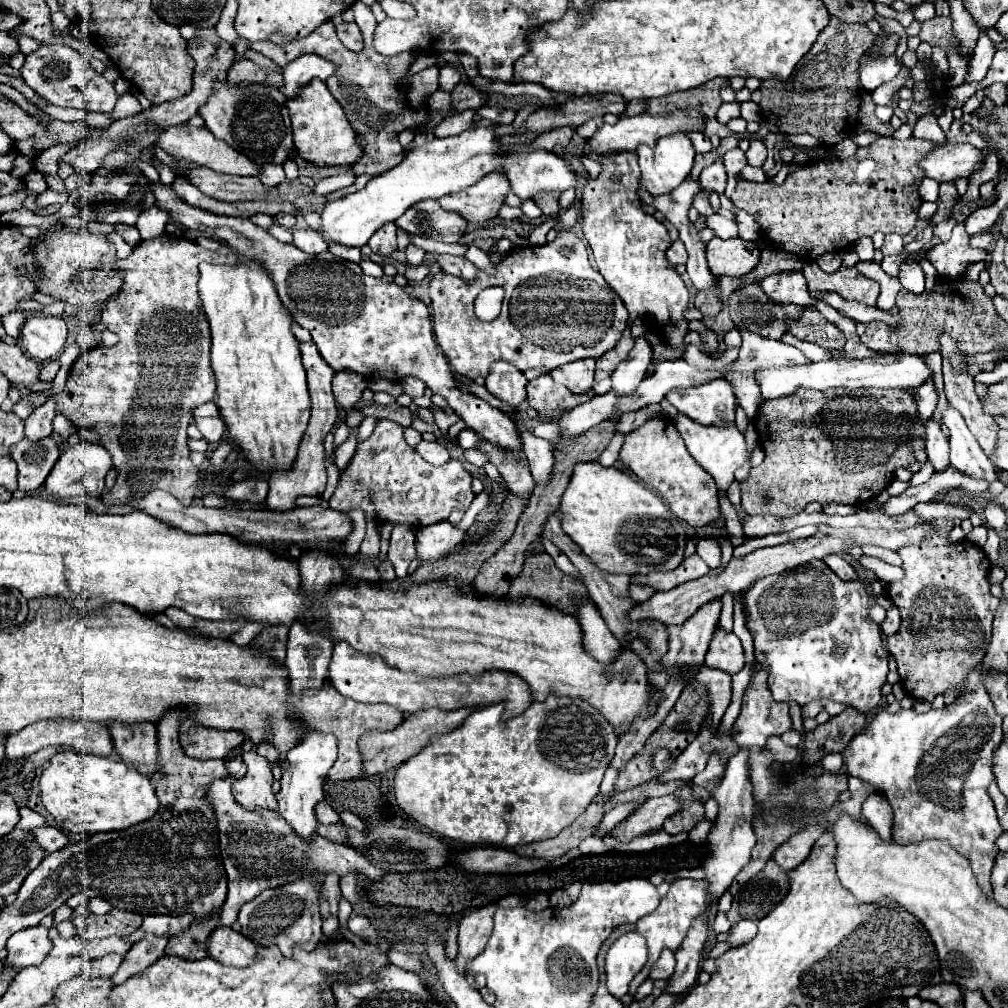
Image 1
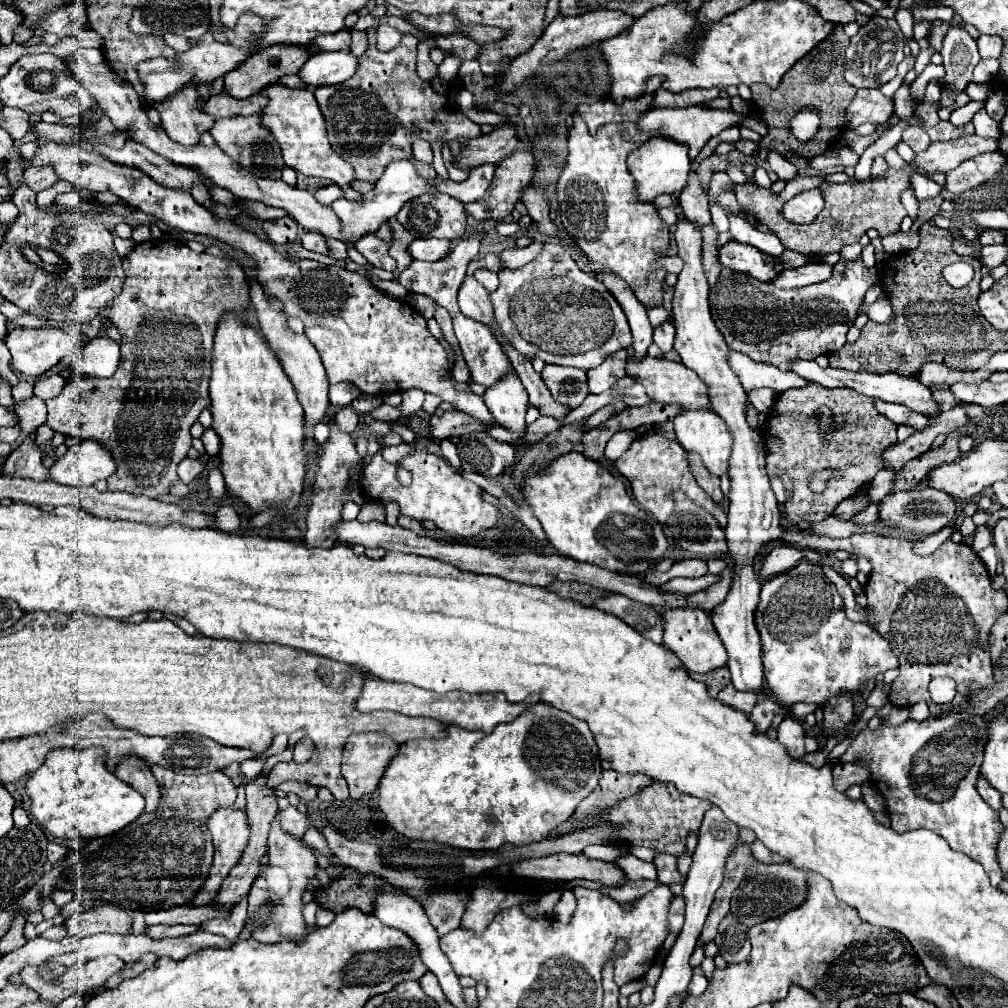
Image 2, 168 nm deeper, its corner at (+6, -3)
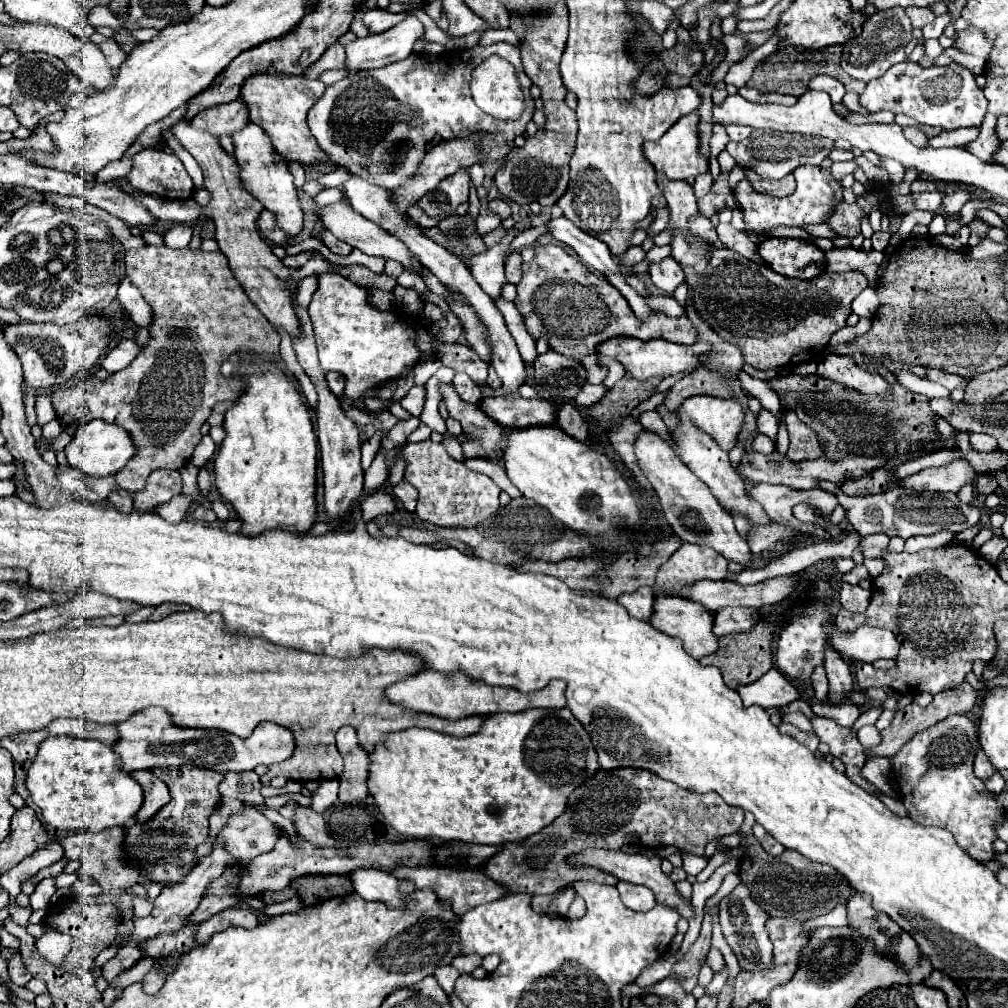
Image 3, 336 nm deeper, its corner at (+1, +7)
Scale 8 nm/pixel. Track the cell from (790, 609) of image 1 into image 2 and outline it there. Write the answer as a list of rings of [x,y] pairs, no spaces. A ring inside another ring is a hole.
[[[800,562],[788,572],[776,574],[762,582],[760,604],[756,608],[756,628],[762,636],[762,652],[764,652],[764,678],[766,684],[782,704],[808,702],[816,706],[824,706],[830,698],[842,694],[858,694],[862,684],[874,682],[878,674],[898,668],[898,660],[890,648],[890,644],[868,624],[852,622],[844,614],[844,602],[838,590],[822,572],[820,564]]]

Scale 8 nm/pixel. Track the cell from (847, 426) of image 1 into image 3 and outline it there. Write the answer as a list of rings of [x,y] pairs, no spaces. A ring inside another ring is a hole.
[[[793,412],[785,414],[785,424],[789,430],[789,440],[791,440],[789,450],[787,450],[789,460],[799,462],[799,460],[823,456],[823,450],[819,446],[817,436],[813,434],[813,430],[809,430],[805,424],[801,424]]]

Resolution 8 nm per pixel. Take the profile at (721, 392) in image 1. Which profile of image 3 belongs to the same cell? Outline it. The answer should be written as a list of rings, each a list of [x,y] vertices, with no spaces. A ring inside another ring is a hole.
[[[629,338],[629,340],[605,340],[605,344],[601,344],[601,348],[597,348],[599,354],[609,356],[613,360],[619,360],[623,364],[623,368],[627,368],[625,372],[629,372],[635,380],[649,380],[653,376],[675,376],[681,372],[689,372],[695,370],[699,366],[697,354],[705,352],[705,348],[709,348],[709,344],[693,344],[693,346],[681,346],[681,344],[671,344],[665,340],[637,340],[637,338]]]

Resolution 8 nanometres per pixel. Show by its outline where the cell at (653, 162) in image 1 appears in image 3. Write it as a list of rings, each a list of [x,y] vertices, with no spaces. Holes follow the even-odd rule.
[[[697,112],[687,114],[681,120],[677,120],[657,142],[647,142],[643,146],[647,160],[655,166],[659,174],[665,174],[667,178],[673,180],[687,180],[689,176],[699,176],[709,172],[709,160],[699,154],[701,142],[699,142],[697,124],[699,124],[699,114]]]

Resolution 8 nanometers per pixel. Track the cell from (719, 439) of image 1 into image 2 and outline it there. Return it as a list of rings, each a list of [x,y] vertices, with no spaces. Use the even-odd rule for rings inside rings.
[[[690,410],[674,418],[676,440],[686,452],[700,454],[710,474],[722,476],[728,472],[732,454],[732,434],[726,422],[710,410]]]

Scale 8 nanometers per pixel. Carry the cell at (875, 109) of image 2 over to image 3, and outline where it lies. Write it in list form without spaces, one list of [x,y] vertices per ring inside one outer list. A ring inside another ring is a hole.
[[[905,60],[889,68],[883,76],[871,80],[859,102],[869,112],[891,110],[895,114],[915,118],[917,124],[937,126],[943,130],[957,130],[969,126],[979,128],[987,112],[987,100],[975,82],[975,74],[955,62],[949,66],[922,68],[916,62]]]

